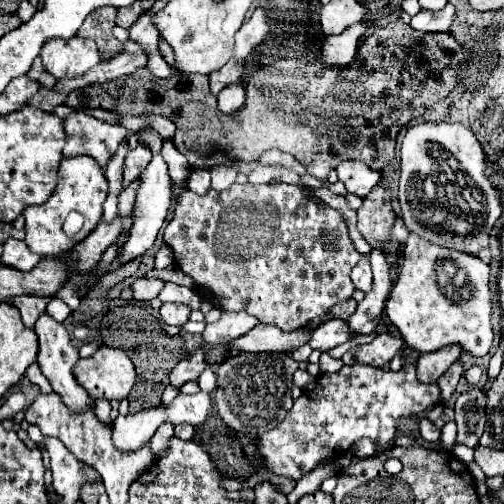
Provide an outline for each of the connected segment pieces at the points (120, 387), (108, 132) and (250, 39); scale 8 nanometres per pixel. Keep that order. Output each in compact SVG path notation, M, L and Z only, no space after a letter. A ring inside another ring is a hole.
M101 346L89 358L77 360L73 376L93 400L123 400L135 384L135 368L129 356L107 346Z
M83 110L71 112L63 120L63 128L67 136L63 158L91 156L101 168L105 168L105 164L113 158L117 144L121 144L121 140L129 140L129 132L121 124L109 126Z
M257 8L253 16L243 24L243 28L235 34L235 58L245 60L251 54L251 50L265 40L269 26L271 24L269 24L267 12Z

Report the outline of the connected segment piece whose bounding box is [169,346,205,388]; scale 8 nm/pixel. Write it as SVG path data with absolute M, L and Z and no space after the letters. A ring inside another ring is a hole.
M203 346L197 348L195 352L191 352L191 356L187 360L181 360L171 376L169 376L169 384L173 388L181 388L185 382L191 382L191 380L197 380L201 376L201 372L205 370L205 356L203 356Z

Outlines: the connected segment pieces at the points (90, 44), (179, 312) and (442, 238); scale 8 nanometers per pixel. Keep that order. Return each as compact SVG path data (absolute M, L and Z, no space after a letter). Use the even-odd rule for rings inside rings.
M73 36L69 40L49 40L41 50L43 64L57 80L77 78L101 62L97 44L89 38Z
M161 304L159 314L165 324L173 324L173 326L181 328L189 320L191 308L187 308L185 304Z
M423 122L409 128L399 178L399 204L407 230L431 244L477 256L503 214L503 194L485 174L485 162L483 146L463 124Z

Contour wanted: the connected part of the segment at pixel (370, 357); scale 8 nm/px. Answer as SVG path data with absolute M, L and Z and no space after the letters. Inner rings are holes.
M385 332L385 334L379 334L371 344L351 348L343 356L343 362L347 366L365 364L365 366L373 366L373 368L383 368L393 360L393 356L401 348L403 348L403 340L397 338L397 336L391 336L389 332Z

